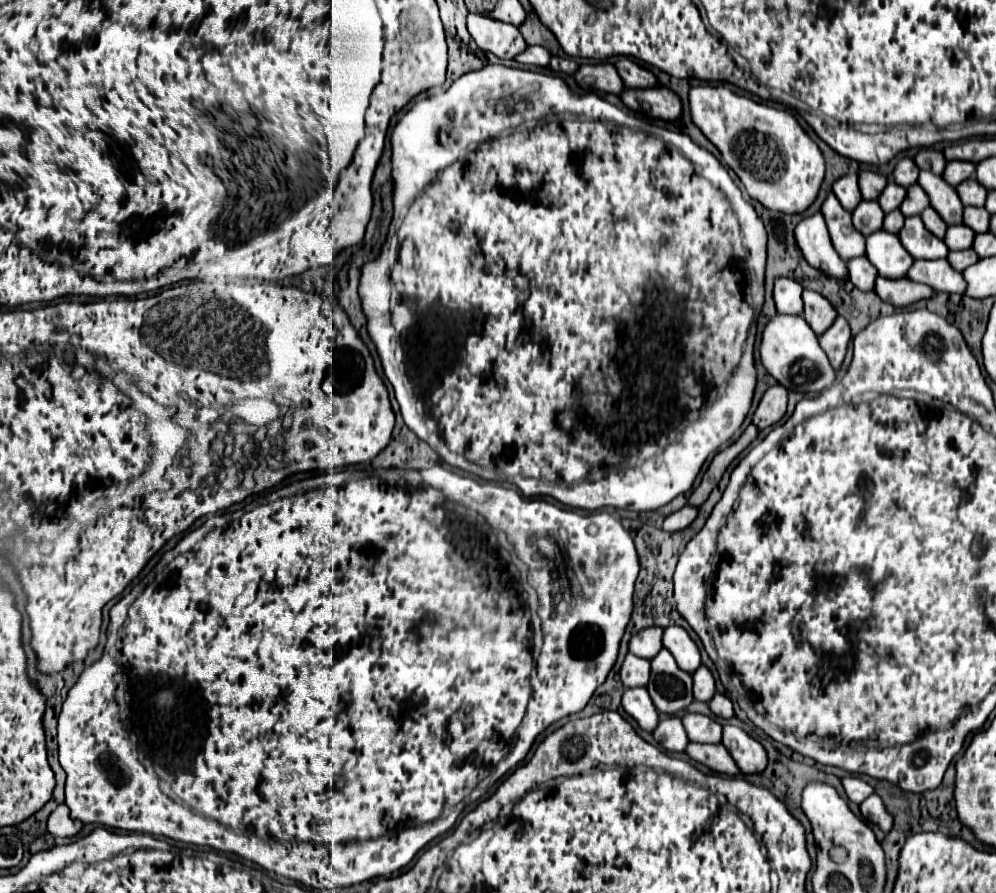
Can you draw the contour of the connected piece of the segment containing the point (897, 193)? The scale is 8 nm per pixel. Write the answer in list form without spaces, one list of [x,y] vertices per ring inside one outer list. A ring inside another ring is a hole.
[[[889,182],[885,186],[885,190],[881,192],[881,196],[877,198],[877,202],[879,202],[879,206],[885,212],[891,212],[891,210],[899,208],[899,204],[903,202],[903,198],[905,198],[905,188],[899,186],[899,184],[895,184],[895,182]]]

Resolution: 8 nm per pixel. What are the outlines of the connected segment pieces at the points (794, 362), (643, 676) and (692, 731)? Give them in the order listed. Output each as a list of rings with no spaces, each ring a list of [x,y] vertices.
[[[777,314],[775,318],[771,318],[763,330],[759,354],[765,370],[787,390],[803,394],[821,392],[835,382],[835,370],[831,368],[827,354],[819,346],[817,334],[803,320],[803,316]]]
[[[627,654],[625,656],[625,662],[621,666],[621,682],[625,684],[625,688],[631,688],[631,686],[645,686],[647,684],[647,678],[649,678],[649,660],[645,658],[639,658],[635,654]]]
[[[685,712],[681,720],[691,742],[709,742],[709,744],[721,742],[721,724],[715,722],[713,718],[705,714]]]

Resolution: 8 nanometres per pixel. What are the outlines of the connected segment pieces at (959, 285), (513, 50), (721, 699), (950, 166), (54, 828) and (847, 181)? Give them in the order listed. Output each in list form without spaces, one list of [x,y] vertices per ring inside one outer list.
[[[915,260],[907,278],[931,286],[935,292],[965,292],[967,282],[961,272],[953,270],[947,260]]]
[[[467,14],[467,28],[477,46],[485,52],[495,54],[497,58],[511,60],[515,54],[523,52],[527,48],[519,28],[507,24],[507,22],[497,22],[493,18],[481,16],[481,14]]]
[[[715,694],[709,702],[709,708],[713,710],[715,716],[721,716],[721,718],[731,718],[733,716],[733,704],[727,696],[723,694]]]
[[[951,160],[947,162],[945,166],[945,172],[943,172],[943,178],[951,184],[951,186],[957,186],[959,182],[971,178],[975,174],[975,164],[973,162],[963,162],[963,160]]]
[[[59,804],[59,806],[51,812],[51,816],[49,816],[49,820],[47,820],[47,830],[49,830],[53,836],[61,836],[61,838],[65,838],[65,836],[75,836],[75,834],[81,830],[81,826],[83,826],[81,820],[73,820],[73,818],[69,816],[67,804]]]
[[[845,174],[833,184],[833,192],[839,198],[841,206],[845,206],[849,212],[863,200],[857,184],[857,174]]]

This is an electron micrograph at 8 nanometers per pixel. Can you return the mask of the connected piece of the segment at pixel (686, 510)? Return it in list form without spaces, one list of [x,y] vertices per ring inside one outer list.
[[[683,506],[683,510],[677,510],[665,518],[663,530],[665,532],[679,532],[679,530],[687,528],[695,520],[695,516],[697,516],[697,508]]]

